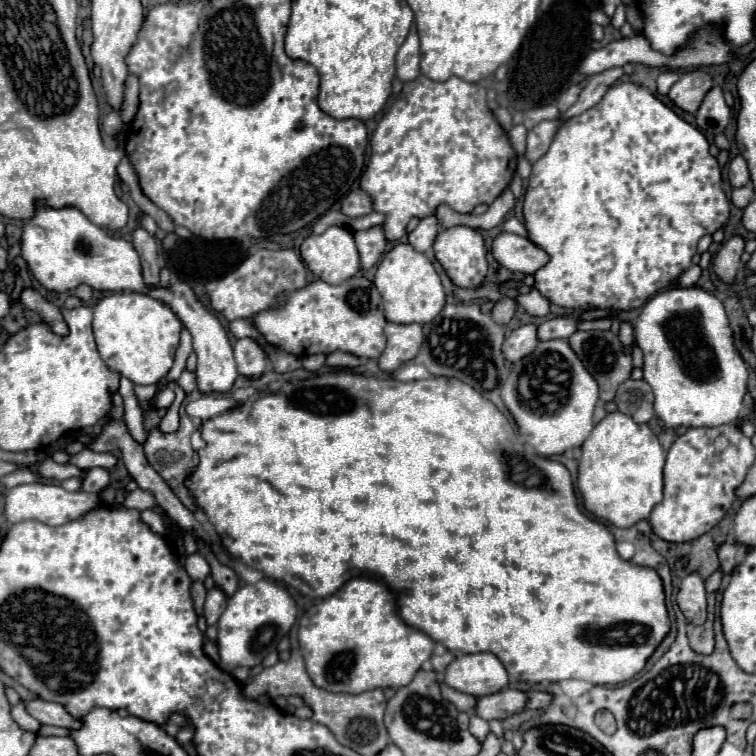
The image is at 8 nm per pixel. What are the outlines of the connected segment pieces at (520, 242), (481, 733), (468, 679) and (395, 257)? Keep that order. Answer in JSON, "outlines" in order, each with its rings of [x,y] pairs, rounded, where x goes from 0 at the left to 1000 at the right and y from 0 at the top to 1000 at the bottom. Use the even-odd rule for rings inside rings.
{"outlines":[[[[664,307],[651,323],[653,341],[675,360],[706,362],[725,349],[725,336],[698,315]]],[[[622,944],[622,968],[632,976],[632,979],[640,979],[643,976],[643,971],[646,971],[646,955],[643,952],[638,952],[635,947],[630,947],[630,944]]],[[[648,862],[608,865],[593,881],[587,902],[606,915],[638,923],[669,910],[672,892],[661,873]]],[[[524,323],[500,349],[495,376],[508,397],[508,418],[513,426],[524,429],[566,429],[574,423],[590,399],[590,386],[582,373],[579,360],[574,357],[571,347],[563,336],[548,331],[542,323]]]]}

